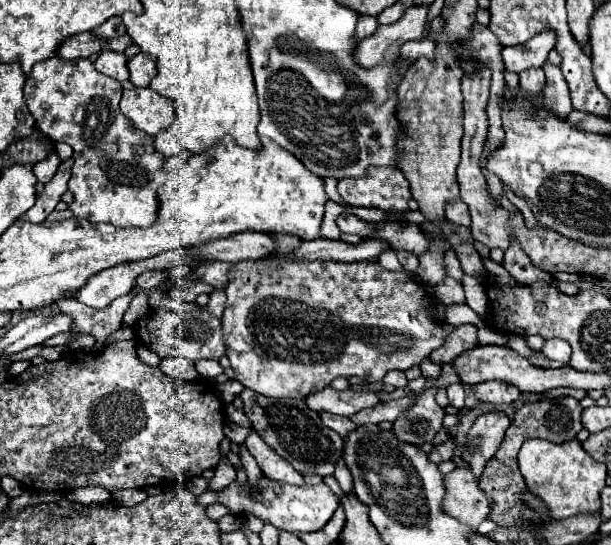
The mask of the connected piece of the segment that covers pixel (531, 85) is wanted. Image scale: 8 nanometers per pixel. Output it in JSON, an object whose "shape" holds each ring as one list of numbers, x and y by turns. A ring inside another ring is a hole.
{"shape":[[533,67,529,71,521,71,519,85,527,95,539,95,545,85,545,73,541,69,533,69]]}

